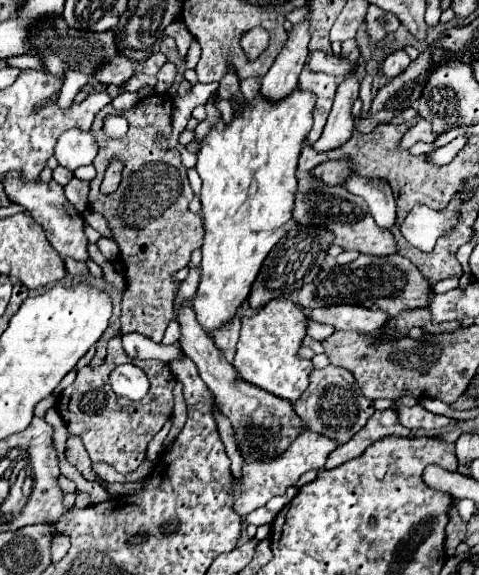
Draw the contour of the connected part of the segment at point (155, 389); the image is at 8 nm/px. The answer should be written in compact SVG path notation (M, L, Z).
M118 335L112 337L108 341L108 355L104 365L98 369L82 367L76 373L76 381L70 387L66 387L56 401L56 409L68 427L68 435L80 437L90 457L96 457L96 461L106 461L118 473L130 473L146 459L146 445L170 419L172 407L174 407L172 387L176 379L168 363L156 361L156 359L146 361L146 375L150 381L148 395L140 401L118 397L112 391L108 377L118 365L128 361L130 357L124 353L120 337Z

